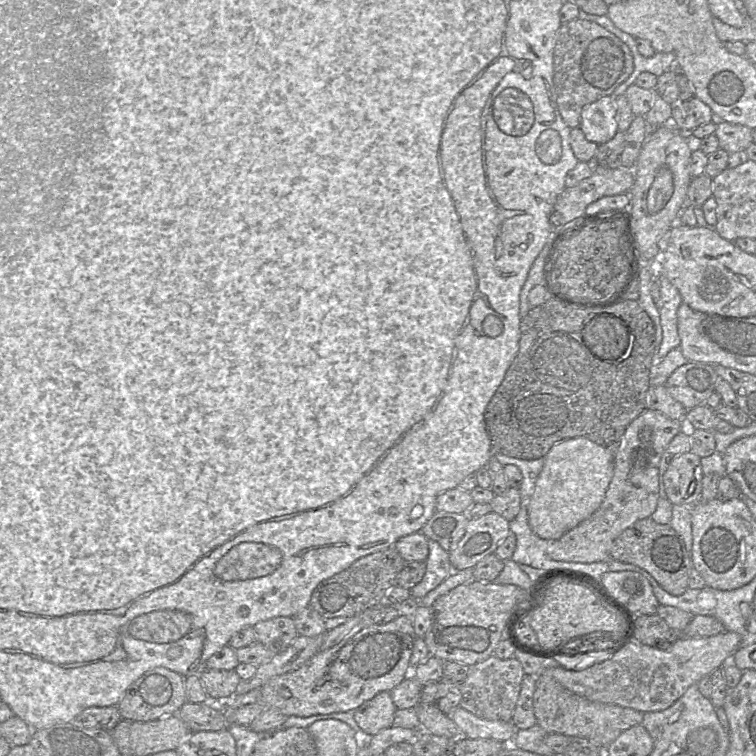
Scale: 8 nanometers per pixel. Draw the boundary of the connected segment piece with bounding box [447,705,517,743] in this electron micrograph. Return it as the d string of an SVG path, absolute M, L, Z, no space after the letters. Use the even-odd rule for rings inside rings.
M460 705L447 714L460 730L460 736L470 739L492 739L511 743L516 727L512 722L479 718Z

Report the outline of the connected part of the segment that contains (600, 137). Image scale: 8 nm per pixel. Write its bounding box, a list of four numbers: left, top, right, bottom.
[579,96,618,145]

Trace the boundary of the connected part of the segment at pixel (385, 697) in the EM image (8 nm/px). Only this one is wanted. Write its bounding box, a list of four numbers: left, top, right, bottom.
[353,691,396,738]

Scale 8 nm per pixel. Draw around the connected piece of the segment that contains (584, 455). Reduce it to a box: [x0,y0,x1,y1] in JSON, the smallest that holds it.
[528,437,614,540]

